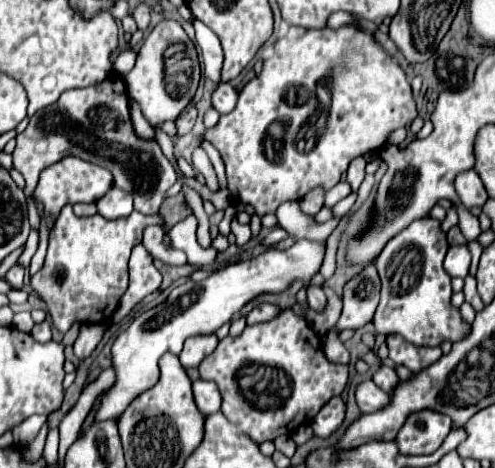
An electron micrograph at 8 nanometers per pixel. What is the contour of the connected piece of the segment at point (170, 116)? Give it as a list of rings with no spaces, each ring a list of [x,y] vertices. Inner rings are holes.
[[[161,20],[151,30],[151,34],[143,40],[143,44],[141,44],[141,48],[137,52],[137,62],[135,62],[133,70],[123,78],[125,88],[129,84],[127,94],[131,98],[135,98],[135,102],[141,106],[145,118],[153,126],[157,126],[157,124],[161,124],[165,120],[175,120],[183,112],[187,102],[193,98],[193,94],[197,90],[197,84],[199,84],[199,78],[201,78],[199,60],[197,60],[195,50],[181,48],[179,54],[175,54],[173,44],[193,44],[193,42],[183,32],[183,28],[181,28],[181,24],[177,20]],[[171,30],[175,30],[175,34]],[[177,30],[179,30],[179,34],[177,34]],[[169,92],[173,96],[181,96],[181,98],[177,100]]]

